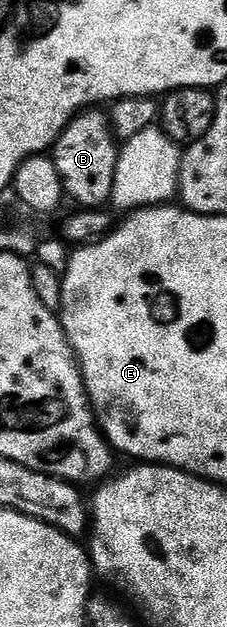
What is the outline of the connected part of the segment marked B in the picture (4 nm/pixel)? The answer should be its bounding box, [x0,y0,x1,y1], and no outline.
[53,108,120,208]

